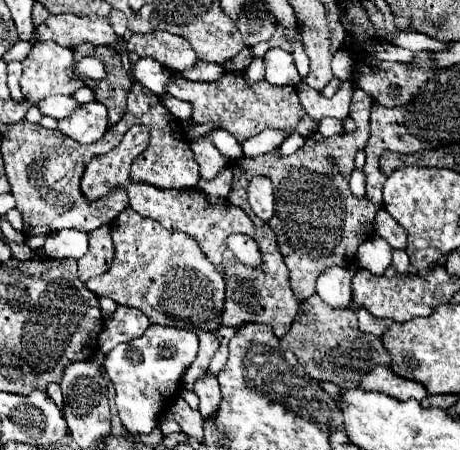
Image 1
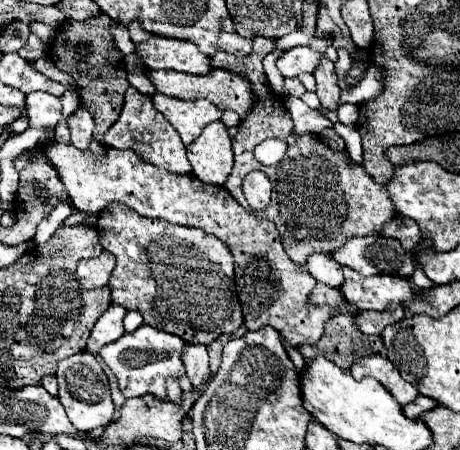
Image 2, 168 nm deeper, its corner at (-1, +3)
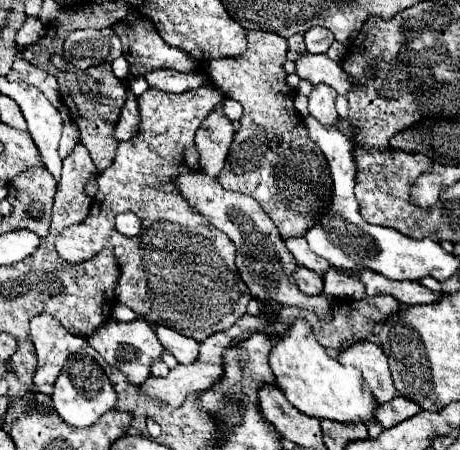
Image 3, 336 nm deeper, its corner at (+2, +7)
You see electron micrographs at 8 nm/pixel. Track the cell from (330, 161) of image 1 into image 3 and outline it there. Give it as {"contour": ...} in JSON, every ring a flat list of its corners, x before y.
{"contour":[[249,32,245,54,211,60,205,66,211,82,227,98,237,100,243,106,243,116,239,120,241,128,235,132,225,168,219,172,217,182,227,190,255,198,275,222,281,238,303,236,305,228,321,216,329,202,329,196,321,194,321,184,323,188,329,188,329,168,317,144,309,140,299,112,293,108,297,92,285,80,285,54,287,44,281,36,271,32]]}

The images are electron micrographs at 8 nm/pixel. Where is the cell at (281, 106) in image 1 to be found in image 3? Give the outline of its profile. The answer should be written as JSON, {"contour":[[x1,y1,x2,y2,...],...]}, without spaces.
{"contour":[[155,70,155,72,149,72,145,80,149,82,151,88,163,90,163,92,187,92,207,82,203,74,197,74,197,72,183,74,177,70]]}

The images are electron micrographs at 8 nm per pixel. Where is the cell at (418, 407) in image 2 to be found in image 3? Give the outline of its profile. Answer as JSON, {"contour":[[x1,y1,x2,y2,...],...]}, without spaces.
{"contour":[[395,396,393,400,377,406,375,418,377,418,377,424,379,424,379,426,391,428,391,426,395,426,395,424,399,424,399,422,415,416,417,412,419,412,417,404,413,404,409,398]]}

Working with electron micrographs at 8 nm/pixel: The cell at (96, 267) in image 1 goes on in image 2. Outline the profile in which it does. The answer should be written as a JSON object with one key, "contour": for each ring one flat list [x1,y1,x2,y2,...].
{"contour":[[102,250,100,256,86,258,78,262,78,280,82,288,102,288,108,282,108,276,112,274,114,268,114,256,106,250]]}

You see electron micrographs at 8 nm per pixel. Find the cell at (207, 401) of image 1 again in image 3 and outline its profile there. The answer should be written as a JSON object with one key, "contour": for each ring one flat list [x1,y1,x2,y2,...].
{"contour":[[155,324,153,332,155,332,157,338,161,340,163,348,169,350,169,352,177,358,177,362,181,362,181,364,191,364,191,360,197,358,197,348,199,348,199,344,197,344,193,338,185,338,183,334,179,334,179,332,163,326,163,324]]}

